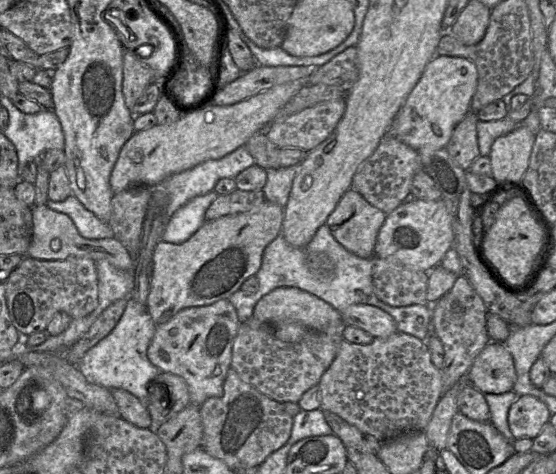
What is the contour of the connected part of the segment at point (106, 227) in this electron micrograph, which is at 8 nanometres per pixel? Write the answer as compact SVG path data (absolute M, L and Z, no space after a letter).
M72 194L59 202L48 199L46 205L54 211L68 215L75 224L79 234L86 239L114 237L114 233L108 222L98 218L93 212L87 210Z

